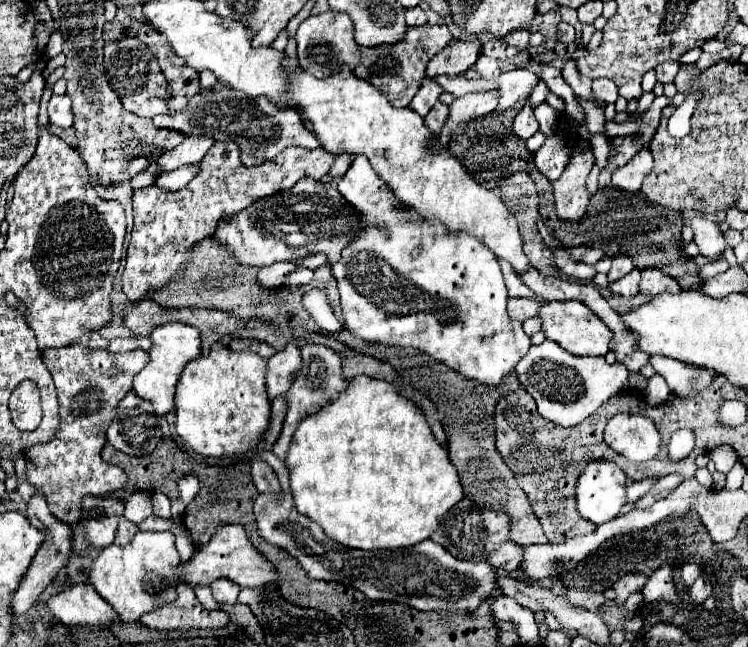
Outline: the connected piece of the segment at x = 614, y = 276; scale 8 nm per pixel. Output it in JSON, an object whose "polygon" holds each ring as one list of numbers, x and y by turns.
{"polygon":[[617,255,617,257,613,257,613,267,611,267,611,271,609,271,609,283,615,283,617,279,621,279,623,275,627,275,629,271,633,269,633,261,629,259,629,257,625,257,625,255]]}

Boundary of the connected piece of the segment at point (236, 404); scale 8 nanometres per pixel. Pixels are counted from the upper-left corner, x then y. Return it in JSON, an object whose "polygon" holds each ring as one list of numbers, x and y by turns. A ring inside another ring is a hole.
{"polygon":[[217,341,207,357,191,359,175,389,175,429,193,451,205,457,239,455,253,447,269,425,271,403,265,397,265,359,253,351,235,353]]}

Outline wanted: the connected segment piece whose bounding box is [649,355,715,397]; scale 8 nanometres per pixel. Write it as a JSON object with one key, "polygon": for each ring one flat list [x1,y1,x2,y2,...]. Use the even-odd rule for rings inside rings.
{"polygon":[[651,355,649,363,667,381,669,391,677,397,695,395,695,393,707,389,715,381,715,373,711,369,693,367,693,365,673,361,673,359,667,359,667,357]]}

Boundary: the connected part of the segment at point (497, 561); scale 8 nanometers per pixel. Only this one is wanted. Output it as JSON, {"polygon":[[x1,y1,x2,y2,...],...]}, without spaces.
{"polygon":[[507,541,507,543,501,543,499,549,491,551,491,553,485,557,485,561,487,561,491,567,495,567,495,569,501,569,501,571,511,573,511,571,519,569,521,553,523,553,523,547,519,547,519,545,511,543,511,541]]}

